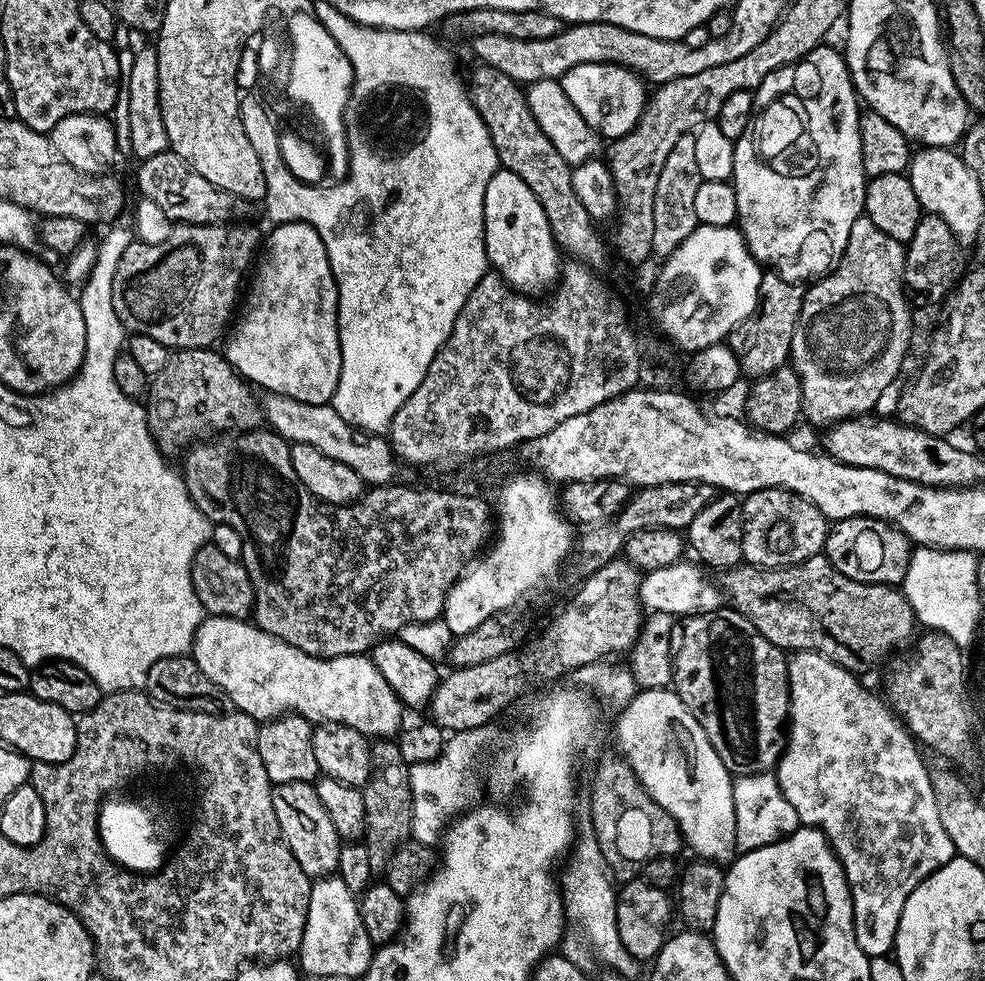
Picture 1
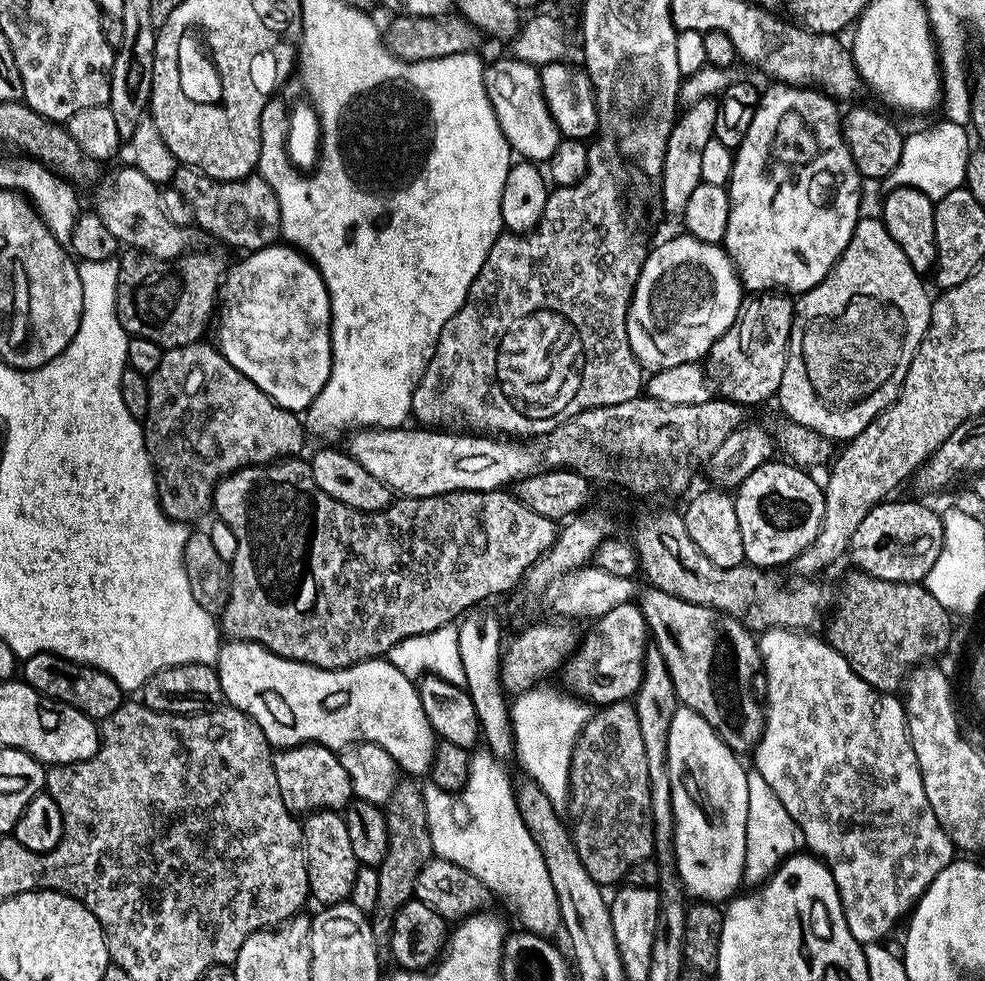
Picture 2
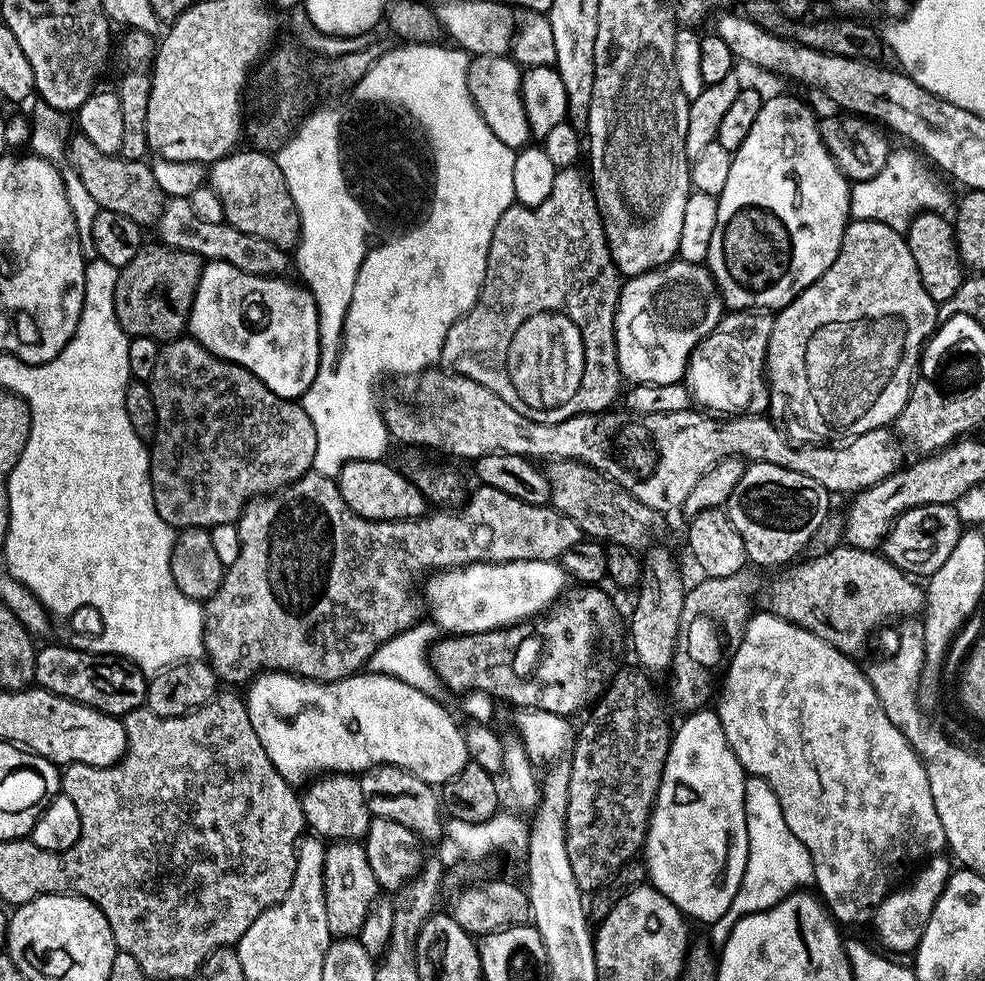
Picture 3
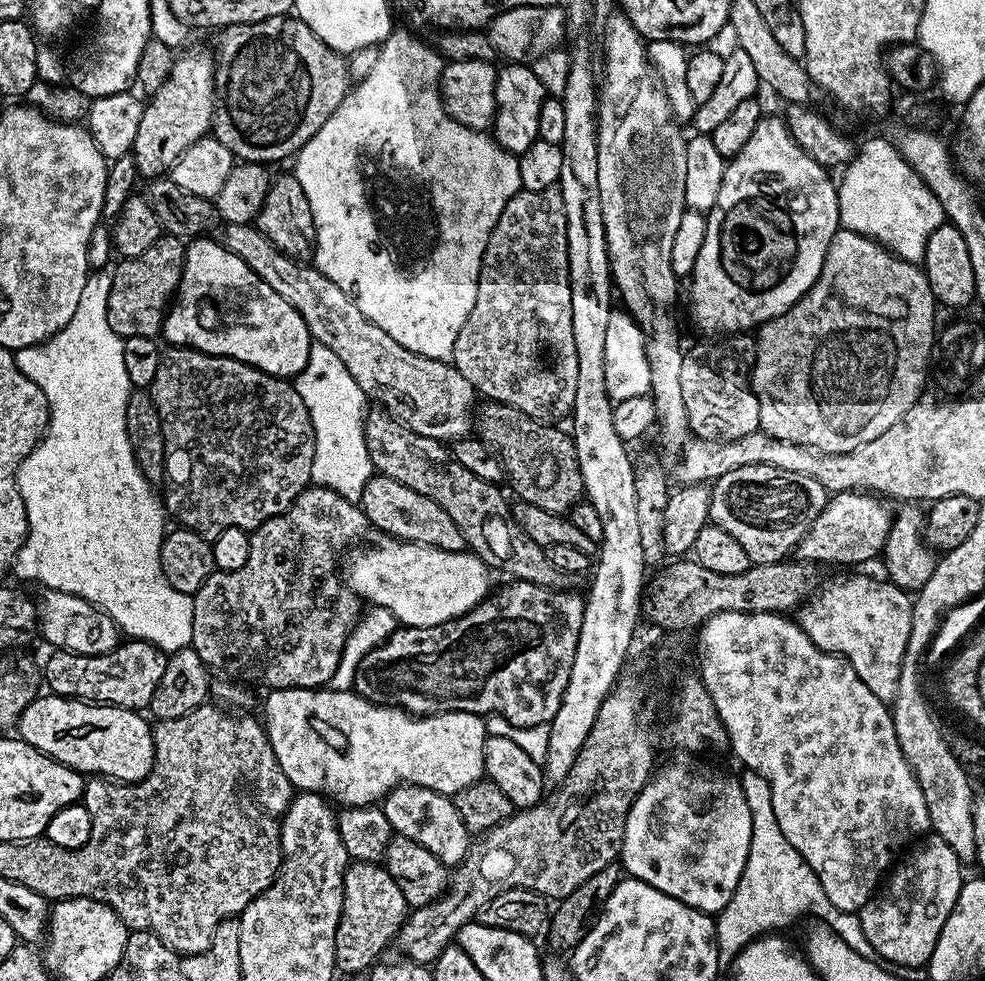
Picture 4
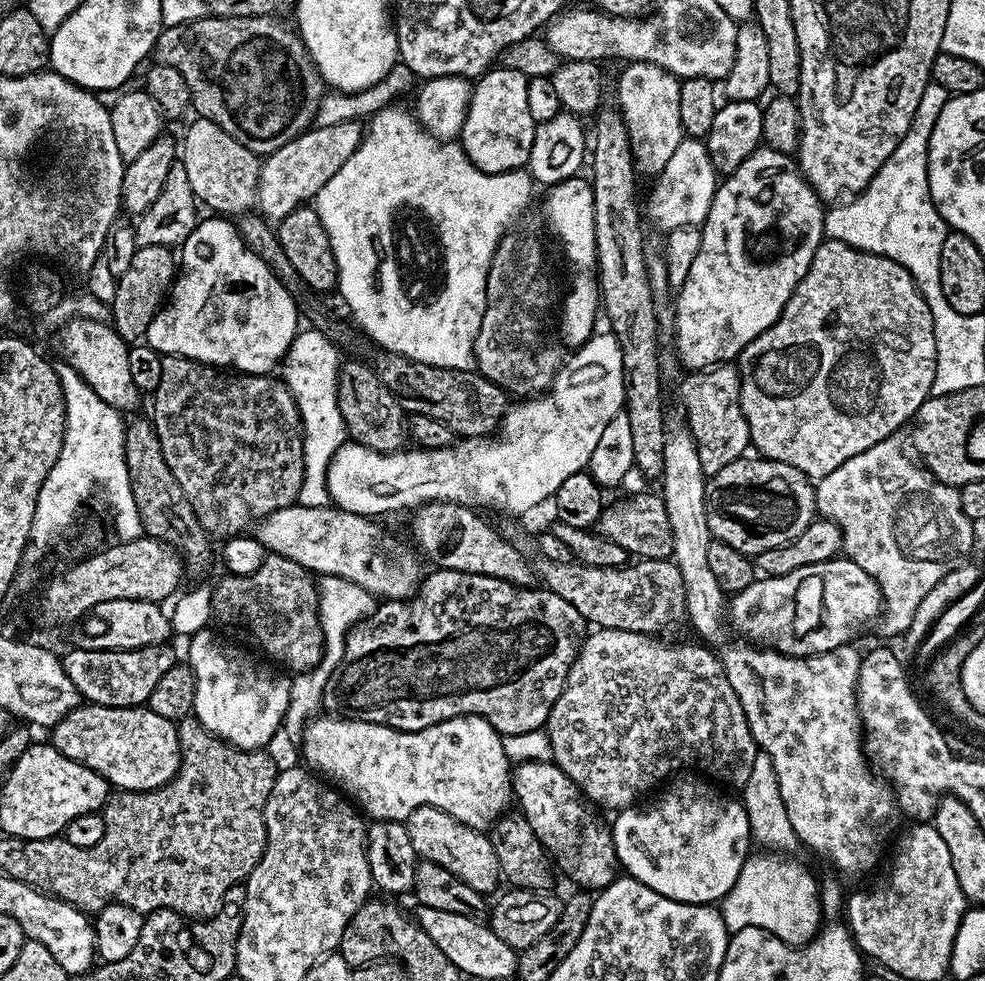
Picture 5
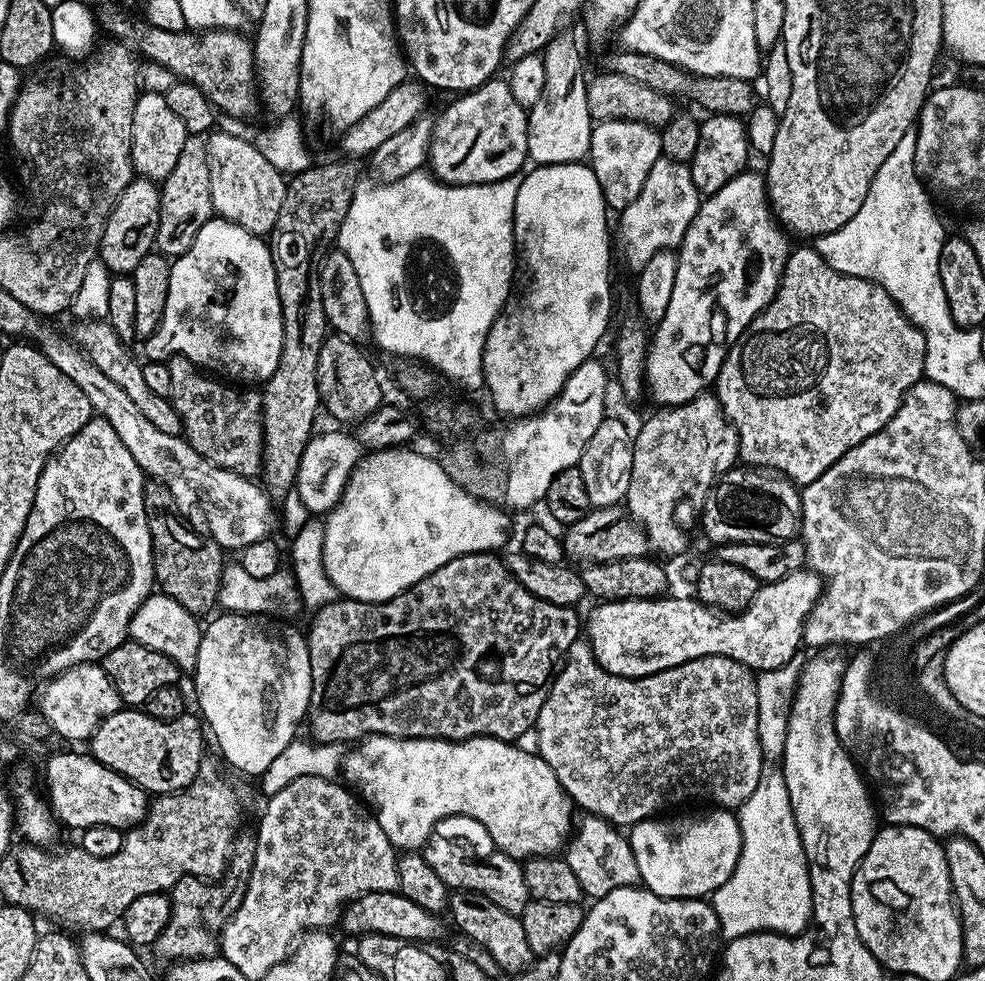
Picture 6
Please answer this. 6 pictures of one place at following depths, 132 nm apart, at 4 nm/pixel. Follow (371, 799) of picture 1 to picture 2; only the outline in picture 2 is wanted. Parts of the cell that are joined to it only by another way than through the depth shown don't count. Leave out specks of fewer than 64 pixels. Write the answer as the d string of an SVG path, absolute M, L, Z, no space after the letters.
M408 778L401 779L387 802L386 815L388 849L386 858L378 866L378 902L370 916L372 933L380 942L387 941L391 937L392 919L395 918L396 912L406 901L413 899L414 882L418 878L418 870L422 870L426 861L433 859L434 856L430 830L426 822L424 794L419 783Z

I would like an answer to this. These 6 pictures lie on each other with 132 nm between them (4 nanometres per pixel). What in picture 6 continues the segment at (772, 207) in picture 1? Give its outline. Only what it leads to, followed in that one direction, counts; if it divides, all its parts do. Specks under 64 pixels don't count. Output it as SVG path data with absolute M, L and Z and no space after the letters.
M753 170L739 172L722 190L715 192L713 196L707 197L701 203L700 209L696 211L696 216L690 222L686 234L682 238L680 247L676 252L678 258L678 274L674 274L674 291L670 293L670 306L666 306L666 314L660 324L655 325L654 331L650 336L648 345L648 357L644 367L644 376L646 383L646 392L649 397L653 396L657 400L657 405L671 406L674 404L685 404L690 402L694 397L701 395L705 391L704 383L715 381L717 374L720 372L722 362L726 358L729 348L734 341L739 338L750 326L752 319L766 307L774 298L776 289L780 287L780 275L784 273L784 267L788 261L790 251L790 236L785 229L781 228L776 217L772 214L772 206L768 203L768 186L763 175L760 176Z

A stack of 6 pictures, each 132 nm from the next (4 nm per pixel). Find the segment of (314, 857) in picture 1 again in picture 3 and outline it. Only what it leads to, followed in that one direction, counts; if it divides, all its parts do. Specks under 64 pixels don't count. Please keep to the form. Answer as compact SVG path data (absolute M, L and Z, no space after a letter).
M333 840L325 847L324 889L326 890L326 926L330 926L333 937L352 938L359 933L364 920L372 910L372 903L381 895L380 884L370 870L370 858L366 858L363 843L358 840Z

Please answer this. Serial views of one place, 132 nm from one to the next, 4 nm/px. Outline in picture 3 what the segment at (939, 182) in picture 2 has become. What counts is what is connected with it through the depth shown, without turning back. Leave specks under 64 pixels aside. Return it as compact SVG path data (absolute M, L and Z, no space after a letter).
M893 151L886 166L882 166L874 178L857 180L851 185L852 197L848 210L852 220L882 222L895 232L907 233L910 222L919 212L944 214L953 207L954 196L940 189L939 182L928 173L929 165L915 151L912 152Z

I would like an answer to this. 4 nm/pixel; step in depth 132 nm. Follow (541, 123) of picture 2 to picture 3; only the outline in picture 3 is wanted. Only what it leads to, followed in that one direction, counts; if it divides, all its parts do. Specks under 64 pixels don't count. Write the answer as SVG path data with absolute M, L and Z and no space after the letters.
M472 56L468 61L466 82L478 114L486 118L486 126L494 130L494 138L506 142L513 150L519 150L529 143L532 128L528 125L526 110L520 93L521 65L507 56Z

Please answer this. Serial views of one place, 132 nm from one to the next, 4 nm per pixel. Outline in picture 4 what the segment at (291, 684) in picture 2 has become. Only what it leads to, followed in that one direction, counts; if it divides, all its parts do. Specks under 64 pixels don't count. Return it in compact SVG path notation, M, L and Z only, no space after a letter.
M277 688L269 691L267 696L262 720L274 758L278 758L278 766L282 766L282 774L286 774L293 789L316 792L340 806L362 808L383 801L397 784L417 784L441 792L443 796L455 797L457 792L478 783L484 776L485 721L474 712L413 716L401 708L371 704L352 690Z

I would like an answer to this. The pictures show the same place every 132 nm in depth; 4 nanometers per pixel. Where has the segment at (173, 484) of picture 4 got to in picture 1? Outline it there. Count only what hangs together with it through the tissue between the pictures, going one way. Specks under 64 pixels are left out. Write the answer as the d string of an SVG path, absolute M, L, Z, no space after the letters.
M182 348L173 351L166 366L162 366L162 370L151 377L146 393L148 429L152 441L165 457L173 458L213 434L251 432L265 423L264 409L255 394L236 369L216 350Z

